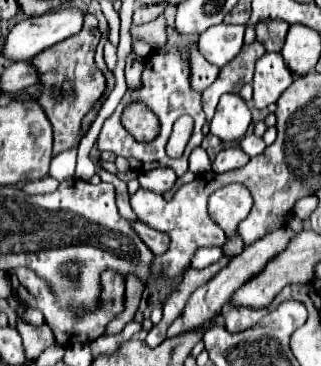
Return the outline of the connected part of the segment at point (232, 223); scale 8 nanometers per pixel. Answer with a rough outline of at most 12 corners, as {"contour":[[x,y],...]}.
{"contour":[[241,184],[211,194],[209,214],[229,242],[223,256],[241,254],[237,226],[249,214],[253,198]]}

